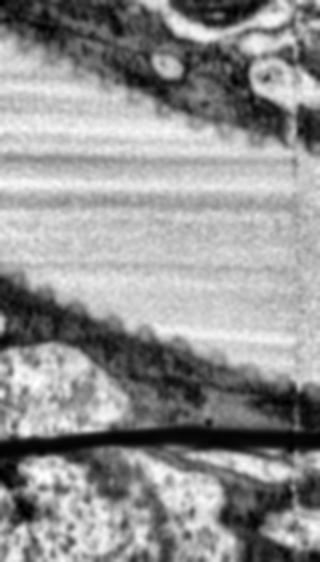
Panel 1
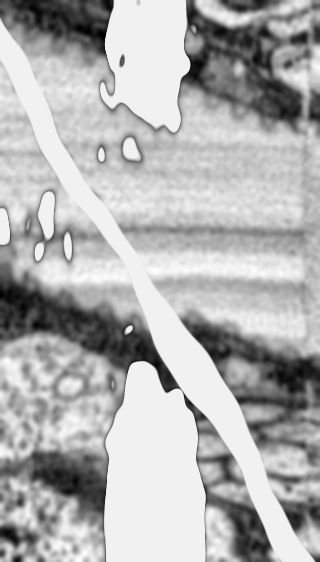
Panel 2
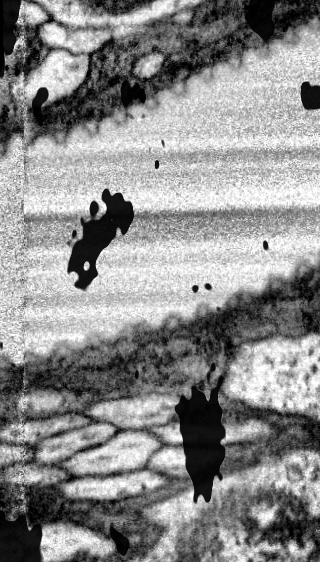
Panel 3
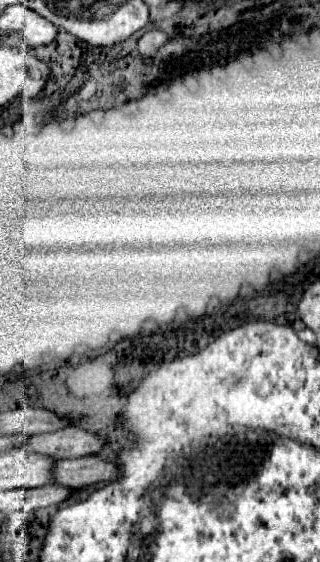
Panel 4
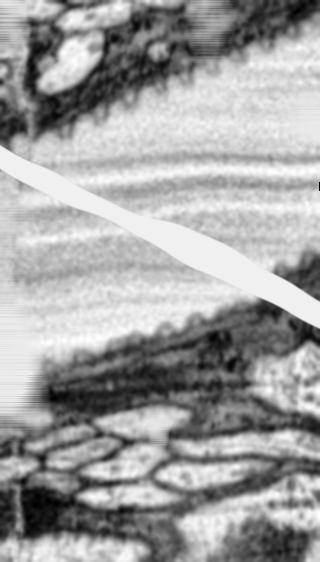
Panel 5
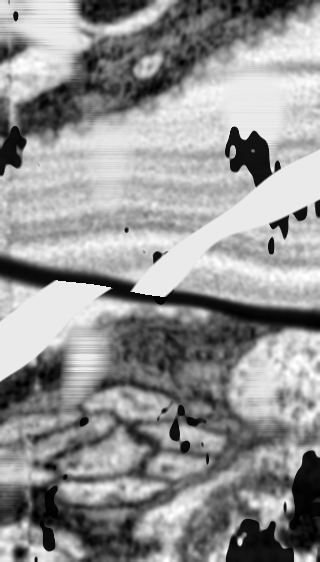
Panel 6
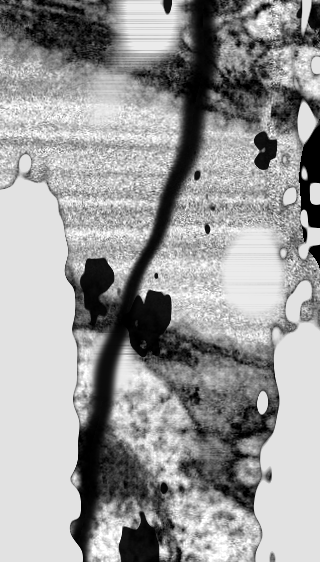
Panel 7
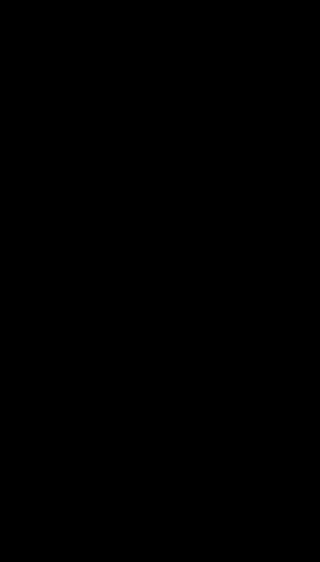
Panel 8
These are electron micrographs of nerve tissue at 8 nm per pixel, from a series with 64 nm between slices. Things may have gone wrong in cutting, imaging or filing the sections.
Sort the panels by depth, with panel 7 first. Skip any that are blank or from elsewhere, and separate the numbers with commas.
7, 4, 2, 1, 6, 3, 5

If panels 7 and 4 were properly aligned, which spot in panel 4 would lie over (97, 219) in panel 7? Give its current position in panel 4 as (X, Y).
(237, 216)

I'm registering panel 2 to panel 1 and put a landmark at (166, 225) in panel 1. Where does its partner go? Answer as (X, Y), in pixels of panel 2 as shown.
(175, 211)

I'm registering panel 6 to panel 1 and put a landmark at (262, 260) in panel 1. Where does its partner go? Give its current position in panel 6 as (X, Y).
(44, 260)

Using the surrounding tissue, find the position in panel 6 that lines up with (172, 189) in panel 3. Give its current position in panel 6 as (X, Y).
(164, 192)

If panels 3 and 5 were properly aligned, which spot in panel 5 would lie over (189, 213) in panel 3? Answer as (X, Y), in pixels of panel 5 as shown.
(198, 196)

